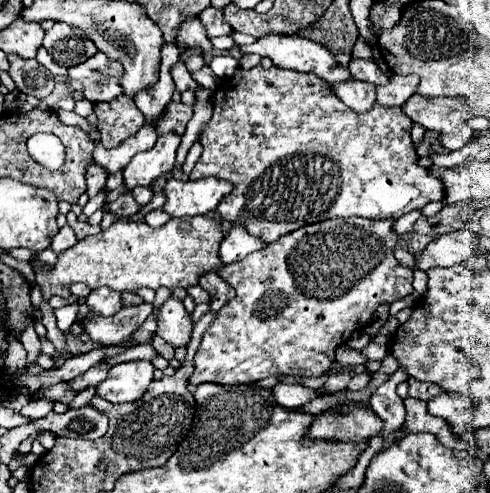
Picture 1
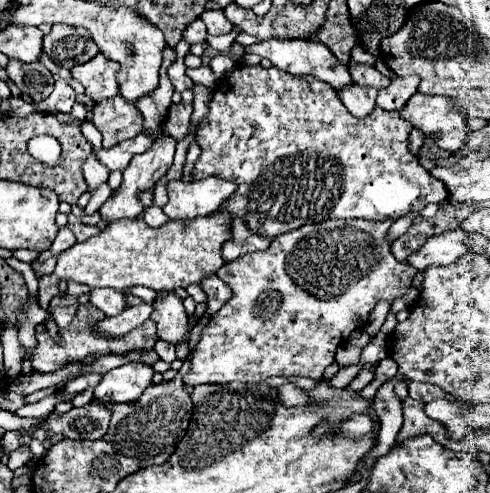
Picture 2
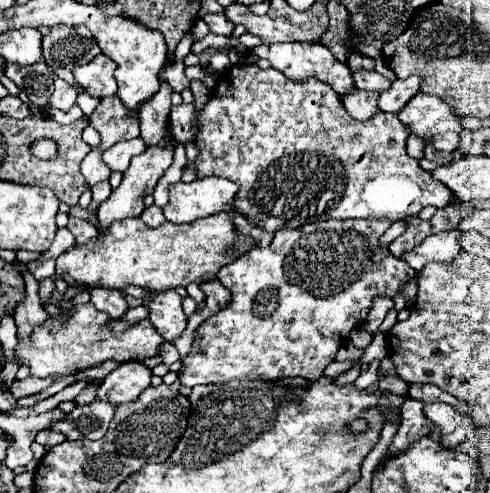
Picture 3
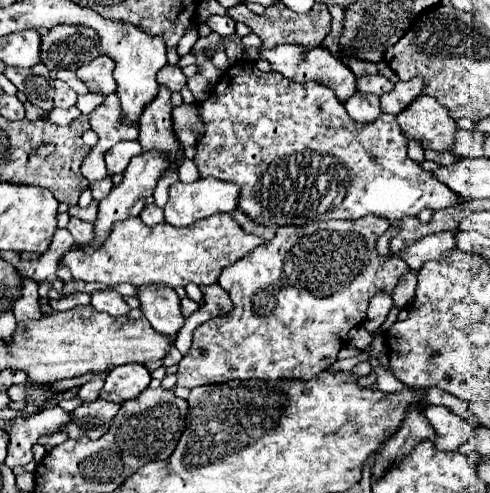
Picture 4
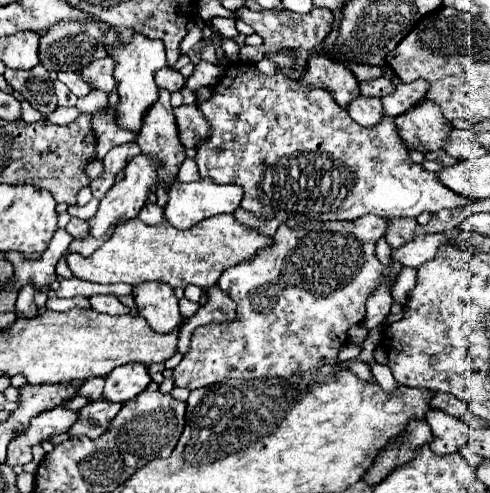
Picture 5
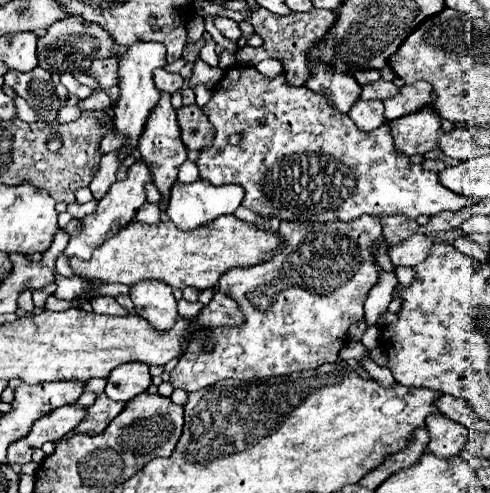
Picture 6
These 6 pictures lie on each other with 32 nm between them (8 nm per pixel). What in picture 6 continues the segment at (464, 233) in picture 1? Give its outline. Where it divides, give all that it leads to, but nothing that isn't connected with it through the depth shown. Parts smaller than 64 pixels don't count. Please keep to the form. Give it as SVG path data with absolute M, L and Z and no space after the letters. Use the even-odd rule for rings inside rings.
M414 234L400 244L388 246L388 256L394 266L412 266L420 264L428 254L428 244L436 244L436 240L426 238L424 234Z

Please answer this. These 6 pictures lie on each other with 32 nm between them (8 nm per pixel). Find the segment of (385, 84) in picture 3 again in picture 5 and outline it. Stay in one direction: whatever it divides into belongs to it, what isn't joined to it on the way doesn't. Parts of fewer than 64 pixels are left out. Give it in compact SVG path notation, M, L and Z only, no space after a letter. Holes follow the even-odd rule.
M384 78L360 82L360 94L362 94L362 96L376 96L376 98L382 98L382 96L392 94L394 90L396 90L396 86L394 86L390 80L384 80Z

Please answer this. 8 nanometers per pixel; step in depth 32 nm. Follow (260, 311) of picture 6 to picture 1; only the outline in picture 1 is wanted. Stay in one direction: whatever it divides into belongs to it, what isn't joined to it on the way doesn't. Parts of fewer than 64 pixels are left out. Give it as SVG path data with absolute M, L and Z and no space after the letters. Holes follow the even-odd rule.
M330 218L284 234L264 250L252 252L240 262L222 266L218 276L234 288L236 296L220 308L216 320L204 332L194 356L194 372L188 382L252 384L268 376L320 378L334 364L334 350L344 344L352 332L366 328L380 304L392 304L414 290L414 270L402 266L392 254L398 238L392 232L392 224L394 220Z

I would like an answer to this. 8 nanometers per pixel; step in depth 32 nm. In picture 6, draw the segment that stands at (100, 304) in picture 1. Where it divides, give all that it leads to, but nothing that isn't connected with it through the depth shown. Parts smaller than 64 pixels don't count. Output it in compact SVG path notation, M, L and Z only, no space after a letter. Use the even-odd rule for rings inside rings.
M96 296L92 300L92 308L96 314L110 314L110 316L126 316L128 310L120 308L112 296Z

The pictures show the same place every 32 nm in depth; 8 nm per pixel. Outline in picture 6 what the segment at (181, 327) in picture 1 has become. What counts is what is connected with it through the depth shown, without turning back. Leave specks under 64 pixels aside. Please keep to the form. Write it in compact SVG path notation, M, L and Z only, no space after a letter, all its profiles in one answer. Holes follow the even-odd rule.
M160 280L136 282L134 286L130 286L130 298L134 302L136 314L156 328L168 330L176 322L176 300L168 284Z

